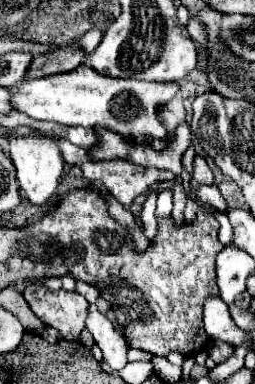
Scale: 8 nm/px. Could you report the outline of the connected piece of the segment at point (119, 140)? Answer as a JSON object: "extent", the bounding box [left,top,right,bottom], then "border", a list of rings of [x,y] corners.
{"extent":[90,129,132,159],"border":[[[96,129],[100,135],[100,145],[90,151],[94,159],[124,159],[132,151],[132,143],[128,143],[122,135]]]}

